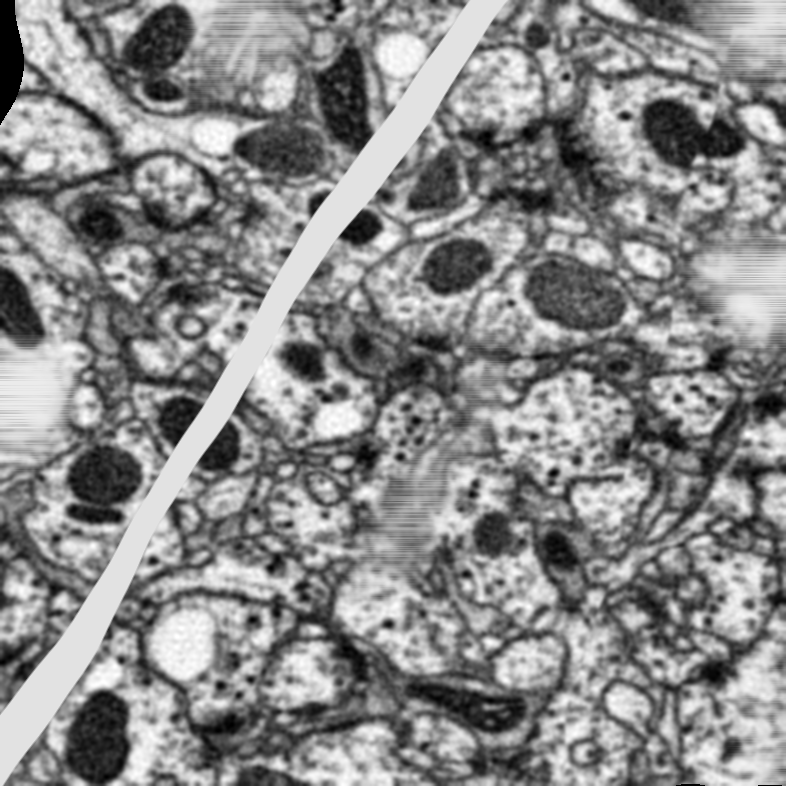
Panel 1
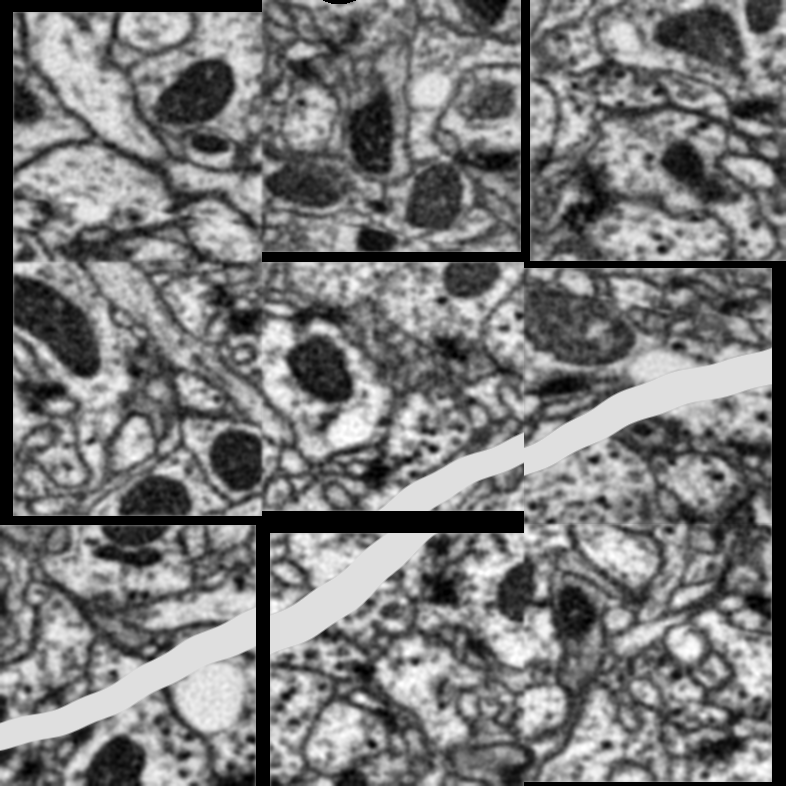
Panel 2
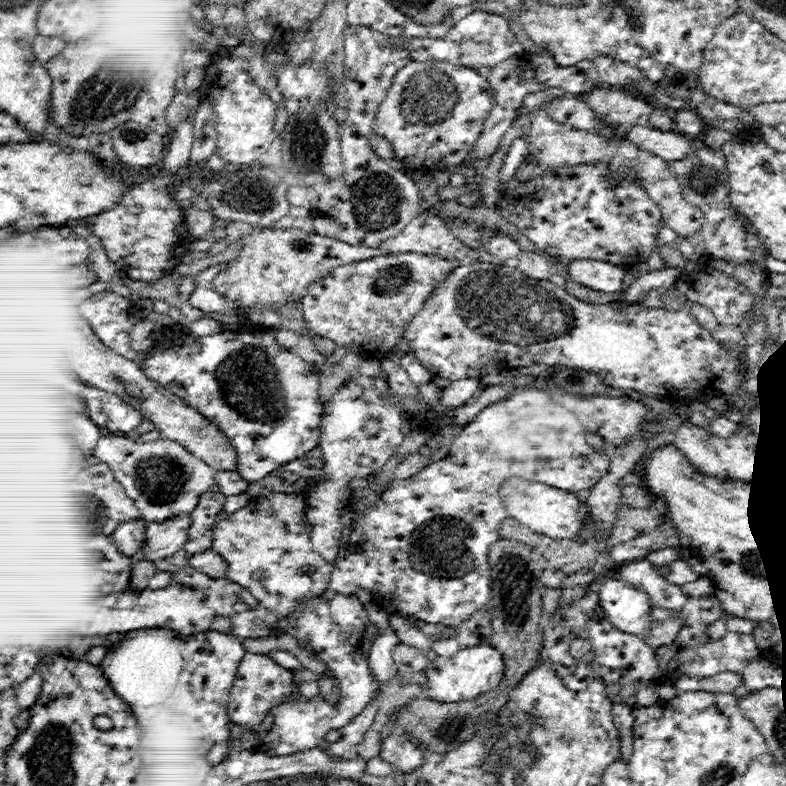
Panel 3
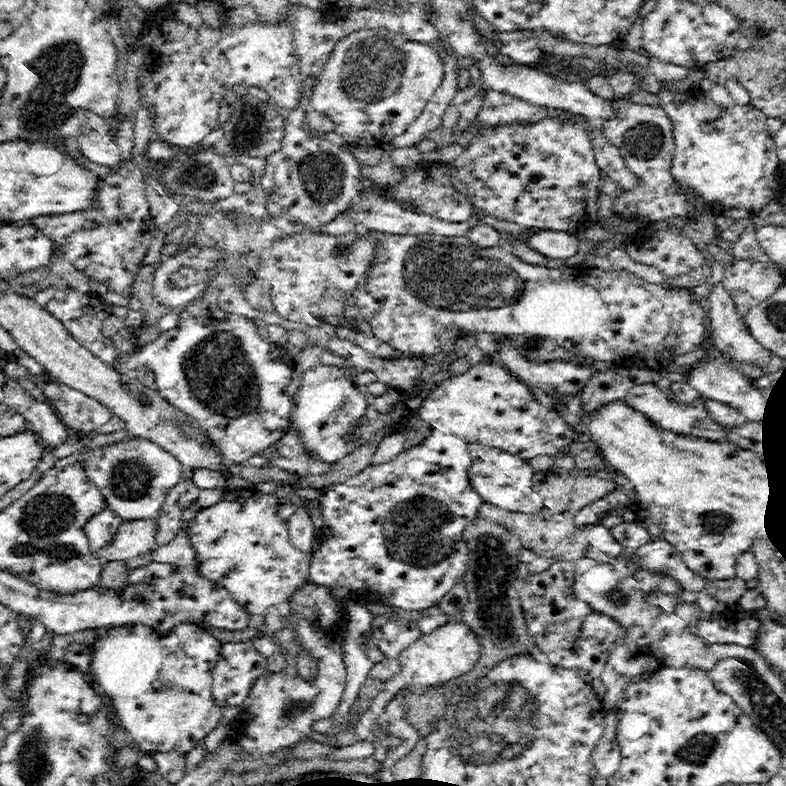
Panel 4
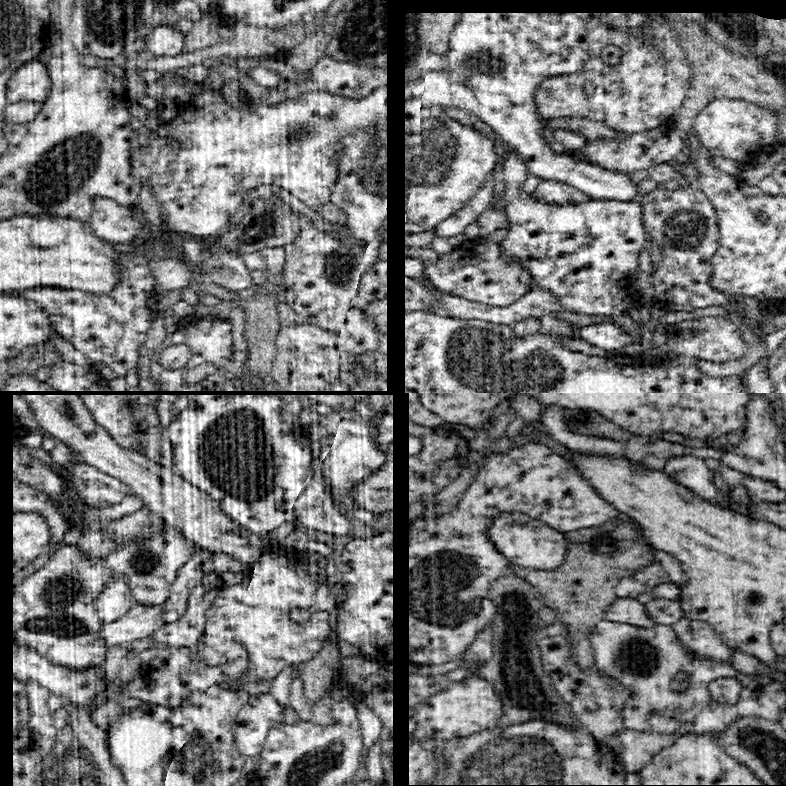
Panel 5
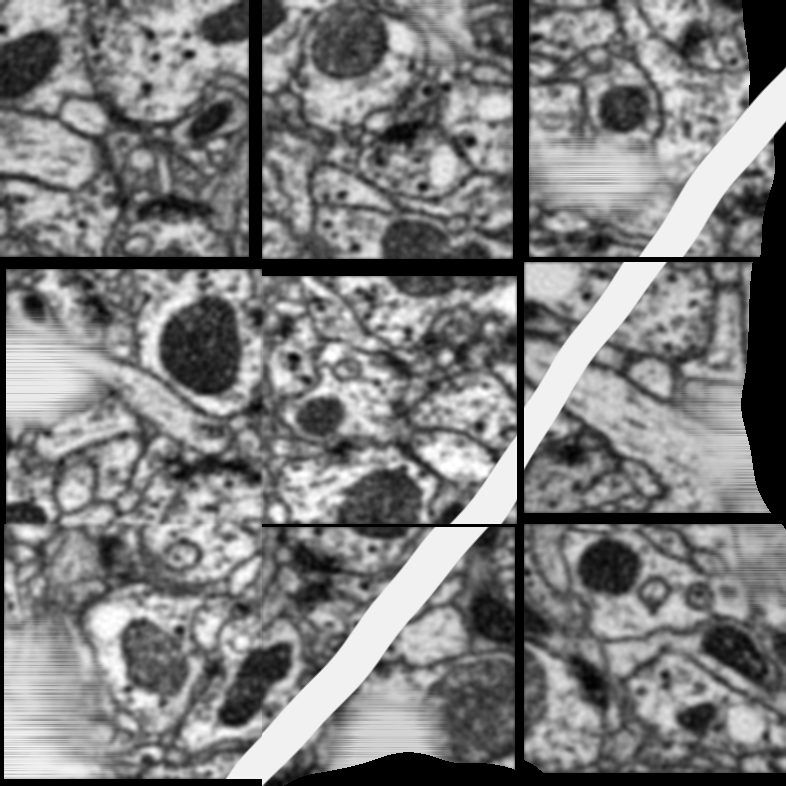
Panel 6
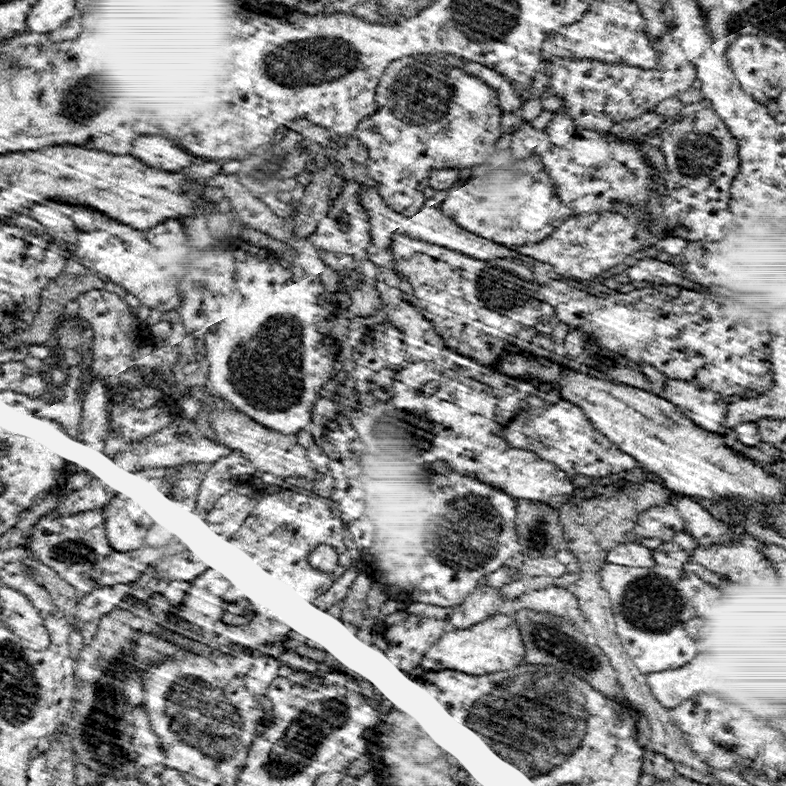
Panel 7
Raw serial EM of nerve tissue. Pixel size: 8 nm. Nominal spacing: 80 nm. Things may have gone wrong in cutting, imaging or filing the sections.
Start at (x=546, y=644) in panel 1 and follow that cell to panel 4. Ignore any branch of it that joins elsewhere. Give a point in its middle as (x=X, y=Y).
(x=437, y=657)

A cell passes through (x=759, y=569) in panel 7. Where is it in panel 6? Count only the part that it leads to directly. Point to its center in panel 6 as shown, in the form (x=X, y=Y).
(x=701, y=465)

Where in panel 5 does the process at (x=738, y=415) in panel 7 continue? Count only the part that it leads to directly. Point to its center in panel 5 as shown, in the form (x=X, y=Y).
(x=761, y=453)

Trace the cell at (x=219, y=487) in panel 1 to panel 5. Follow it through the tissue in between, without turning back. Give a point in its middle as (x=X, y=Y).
(x=141, y=621)

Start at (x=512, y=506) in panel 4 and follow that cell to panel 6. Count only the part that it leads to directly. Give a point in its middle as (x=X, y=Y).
(x=369, y=406)

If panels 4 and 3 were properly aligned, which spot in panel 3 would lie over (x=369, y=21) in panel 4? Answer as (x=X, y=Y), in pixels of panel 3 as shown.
(x=427, y=49)

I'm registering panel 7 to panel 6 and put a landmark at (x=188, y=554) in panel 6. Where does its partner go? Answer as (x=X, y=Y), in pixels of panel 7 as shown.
(x=241, y=613)

